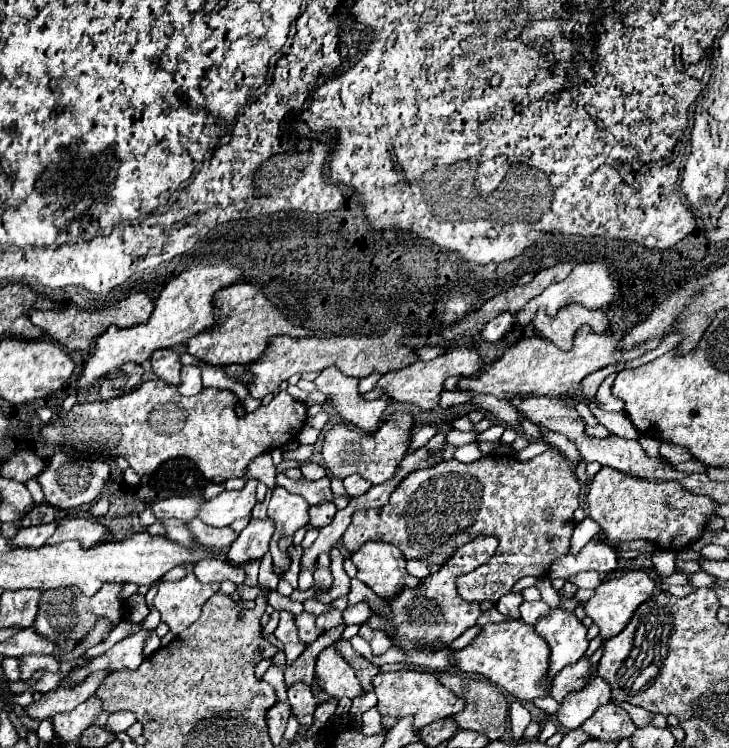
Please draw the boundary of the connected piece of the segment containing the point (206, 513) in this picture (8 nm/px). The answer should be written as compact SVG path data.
M248 480L246 488L242 490L224 490L220 496L206 500L198 510L198 518L208 526L224 528L234 520L248 516L256 504L256 482L258 480Z

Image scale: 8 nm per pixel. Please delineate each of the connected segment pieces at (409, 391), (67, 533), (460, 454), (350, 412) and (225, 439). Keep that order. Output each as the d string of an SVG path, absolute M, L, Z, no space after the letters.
M454 348L430 362L414 362L412 366L406 366L404 370L398 370L396 374L384 374L380 382L376 382L374 390L382 390L384 396L390 396L392 400L414 404L422 410L432 410L436 406L436 398L442 392L442 384L450 376L472 376L482 370L480 356L476 350L470 348Z
M66 518L58 522L56 532L50 536L48 542L62 542L62 540L76 540L82 548L92 548L104 534L106 526L84 520L84 518Z
M472 442L472 444L466 444L466 446L458 448L458 450L456 450L456 454L454 454L454 458L456 458L456 460L460 460L460 462L474 462L474 460L478 460L480 456L482 456L482 452L480 452L480 448L478 448L478 444L476 444L476 442Z
M334 366L322 370L314 384L326 398L330 398L336 414L340 414L348 424L354 424L366 434L374 434L378 430L380 422L384 420L386 398L372 402L362 400L358 394L358 378L348 378L340 374L340 370L334 370Z
M148 380L142 382L136 390L120 398L114 398L112 402L84 402L84 404L74 404L74 408L68 412L60 412L58 418L48 422L40 430L40 442L58 448L70 446L72 450L78 450L82 454L96 454L108 458L122 456L128 460L130 468L138 476L152 474L162 462L170 458L190 458L198 466L198 470L206 476L206 480L222 484L228 478L242 478L252 458L288 444L306 422L306 404L294 398L285 401L281 394L274 396L269 404L261 405L258 410L244 414L242 418L236 416L234 412L236 402L238 398L234 396L234 392L228 390L204 388L196 396L182 396L176 386L168 386L158 380Z

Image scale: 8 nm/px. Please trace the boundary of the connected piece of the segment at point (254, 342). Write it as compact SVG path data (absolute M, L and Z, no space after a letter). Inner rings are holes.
M236 282L216 292L214 296L214 326L196 334L186 342L188 354L208 364L252 364L268 348L268 340L274 336L288 334L296 338L308 337L310 332L294 326L284 318L282 312L268 302L262 292L250 282Z

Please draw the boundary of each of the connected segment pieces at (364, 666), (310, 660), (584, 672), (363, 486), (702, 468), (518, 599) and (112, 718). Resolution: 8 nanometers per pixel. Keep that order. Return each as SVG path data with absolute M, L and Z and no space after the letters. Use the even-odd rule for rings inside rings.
M340 640L336 646L334 646L338 652L340 652L340 656L354 668L354 672L356 672L356 678L360 680L360 686L362 686L362 690L364 692L370 692L372 688L372 678L380 672L380 668L378 666L374 666L372 662L368 662L364 656L360 656L360 654L356 654L354 652L354 648L350 646L350 642L348 640Z
M341 625L333 630L324 632L316 642L312 642L312 644L306 646L306 650L298 656L298 660L294 660L292 664L286 666L286 672L284 672L286 688L290 688L296 682L302 682L302 684L312 684L314 682L314 666L316 666L318 654L324 648L328 648L330 644L339 641L344 628L345 625Z
M582 658L580 662L576 662L576 666L566 666L552 680L550 696L560 704L566 694L582 690L586 686L584 682L588 682L588 676L590 676L590 662L588 662L588 658Z
M352 474L352 476L344 478L344 488L346 488L346 492L348 492L352 498L362 496L366 490L370 490L370 486L372 486L372 484L370 484L368 480L360 478L358 474Z
M694 458L687 462L675 465L674 468L678 471L686 472L687 474L704 473L706 471L706 466L698 460L694 460Z
M510 592L510 594L506 594L504 598L498 600L496 608L498 608L498 612L500 612L502 616L508 616L508 618L512 618L512 620L520 620L520 612L518 612L520 604L522 604L522 594Z
M118 712L118 714L110 714L106 724L104 724L104 730L108 732L126 732L132 724L136 722L136 716L134 714L128 714L128 712Z

